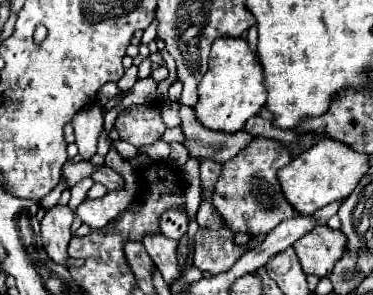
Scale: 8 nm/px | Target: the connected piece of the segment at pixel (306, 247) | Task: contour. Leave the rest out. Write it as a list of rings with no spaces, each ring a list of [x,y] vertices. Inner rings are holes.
[[[317,226],[307,236],[297,240],[293,244],[293,250],[305,274],[315,274],[323,278],[343,256],[345,244],[347,240],[341,230],[331,230],[329,226]]]

